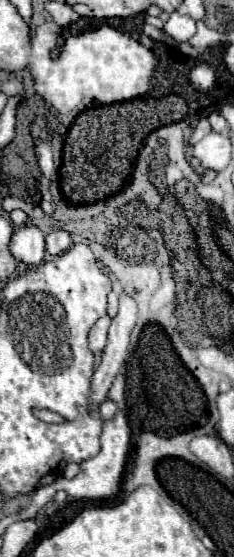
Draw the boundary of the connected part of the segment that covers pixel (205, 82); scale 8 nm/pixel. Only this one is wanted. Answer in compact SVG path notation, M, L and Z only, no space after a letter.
M196 63L192 69L190 69L190 83L196 91L202 91L202 93L208 93L214 83L216 83L216 71L212 69L212 65L208 63Z

